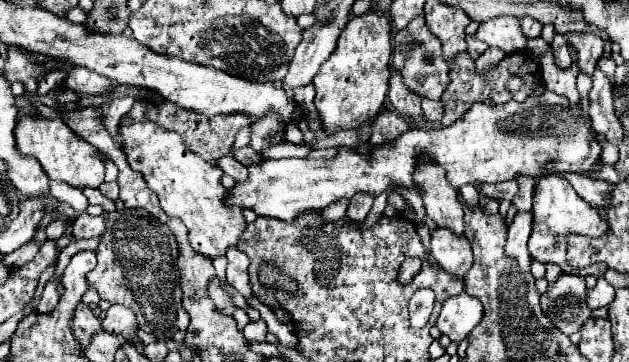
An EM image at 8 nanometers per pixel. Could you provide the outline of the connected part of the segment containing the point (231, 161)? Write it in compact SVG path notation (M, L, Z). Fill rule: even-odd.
M231 155L221 157L221 159L217 161L217 167L221 167L221 169L223 169L227 175L231 175L235 181L237 181L237 177L239 177L239 175L243 177L243 169L247 171L247 167L245 167L245 165L241 165L241 163L239 163L235 157L231 157ZM237 167L239 167L239 171L241 171L241 173L237 171Z

